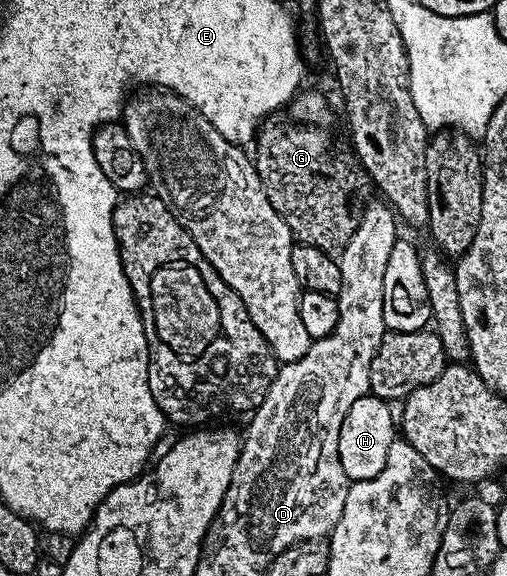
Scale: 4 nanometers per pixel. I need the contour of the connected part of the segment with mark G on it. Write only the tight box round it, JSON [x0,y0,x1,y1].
[256,119,364,255]

